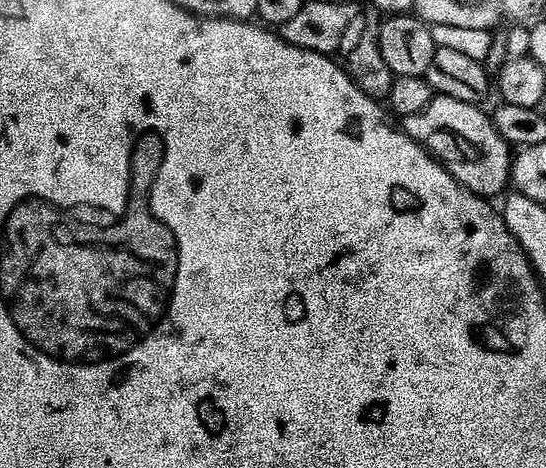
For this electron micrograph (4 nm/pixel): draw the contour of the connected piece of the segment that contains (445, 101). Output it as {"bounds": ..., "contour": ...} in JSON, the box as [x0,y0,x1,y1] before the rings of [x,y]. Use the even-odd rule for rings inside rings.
{"bounds":[404,95,512,198],"contour":[[[435,95],[424,110],[405,117],[404,131],[446,168],[462,187],[480,197],[494,198],[510,180],[512,148],[498,133],[493,119],[484,109],[477,104],[460,102],[460,98]]]}

